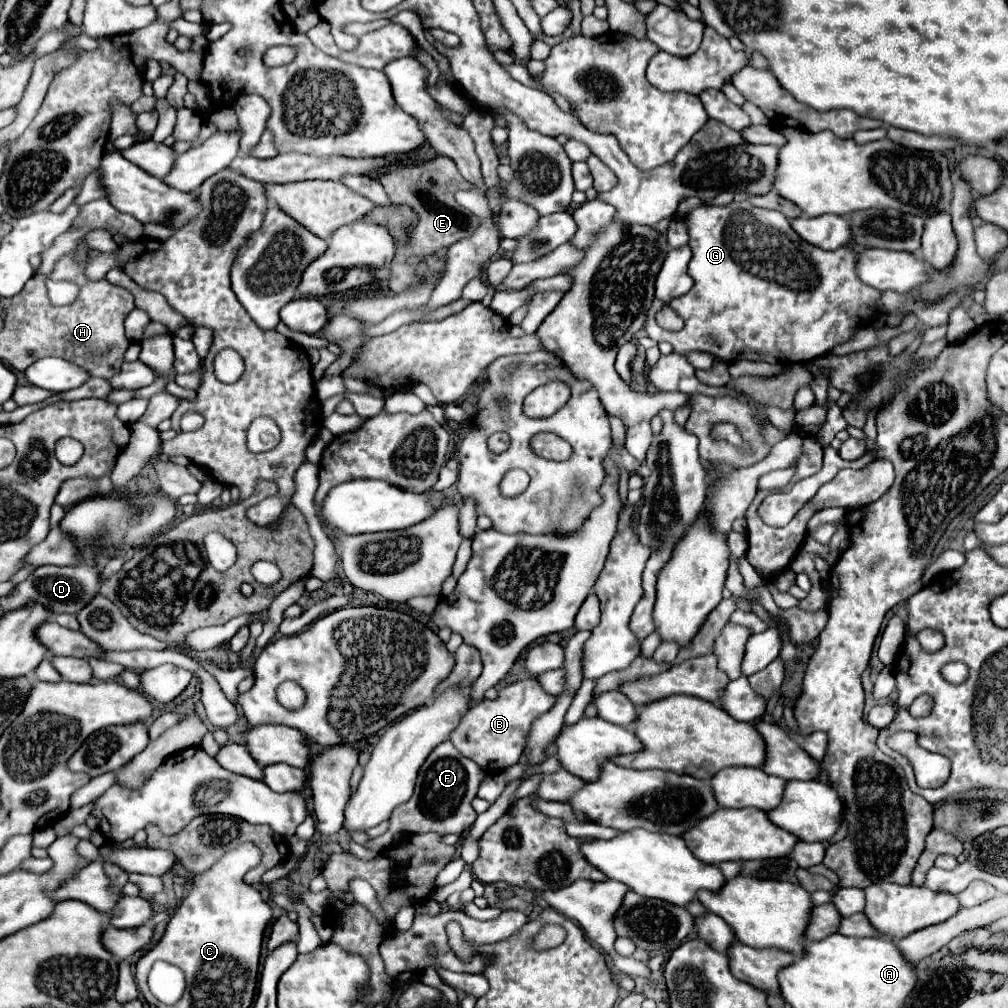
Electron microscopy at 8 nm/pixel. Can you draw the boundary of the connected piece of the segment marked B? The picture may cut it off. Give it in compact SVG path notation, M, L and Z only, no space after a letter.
M535 678L515 682L503 688L497 700L481 700L477 706L473 706L465 714L459 728L451 734L451 742L465 758L479 764L483 772L501 772L519 762L525 748L525 736L529 736L529 724L533 724L541 712L553 708L555 700L557 696L549 696Z

